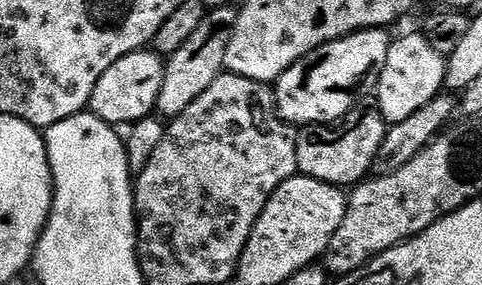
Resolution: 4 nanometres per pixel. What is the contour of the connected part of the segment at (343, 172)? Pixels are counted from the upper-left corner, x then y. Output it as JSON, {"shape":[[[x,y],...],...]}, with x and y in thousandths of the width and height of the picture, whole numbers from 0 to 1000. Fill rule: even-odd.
{"shape":[[[745,365],[710,425],[683,442],[629,442],[614,491],[618,607],[691,653],[732,656],[770,607],[803,453],[797,407],[776,365]]]}

